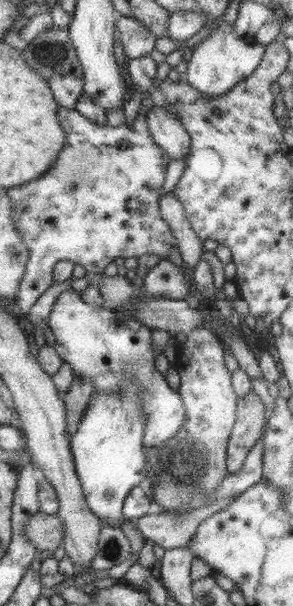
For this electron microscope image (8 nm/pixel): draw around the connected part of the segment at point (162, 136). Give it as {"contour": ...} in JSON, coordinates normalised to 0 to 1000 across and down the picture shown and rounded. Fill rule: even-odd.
{"contour":[[[549,173],[515,177],[495,188],[502,215],[522,236],[563,249],[577,264],[625,264],[645,249],[648,226],[587,188]]]}

